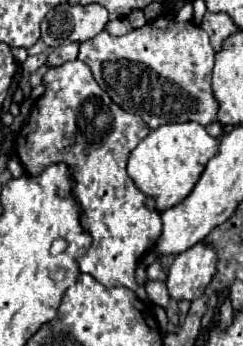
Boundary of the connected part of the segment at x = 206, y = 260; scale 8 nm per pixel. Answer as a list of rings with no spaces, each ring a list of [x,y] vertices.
[[[206,241],[196,243],[192,251],[184,251],[184,255],[178,255],[170,265],[166,279],[168,293],[176,301],[194,301],[206,291],[214,273],[216,249]]]

